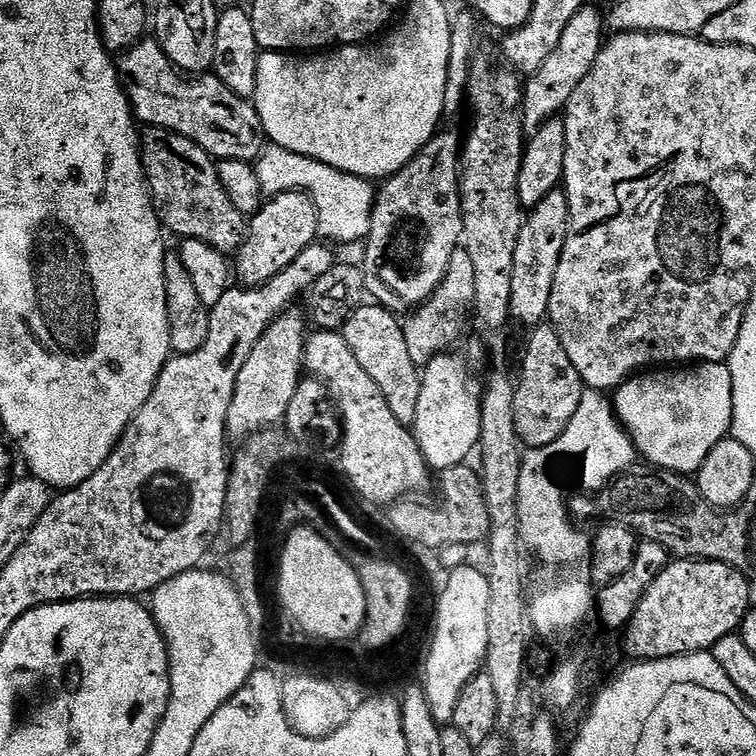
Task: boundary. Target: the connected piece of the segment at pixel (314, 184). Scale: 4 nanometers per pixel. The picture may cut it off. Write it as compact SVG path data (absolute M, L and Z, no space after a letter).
M273 143L265 147L261 156L255 160L254 167L258 174L258 186L262 186L265 197L280 196L284 192L305 192L309 196L318 214L319 235L325 241L333 245L352 244L355 240L363 241L367 237L372 226L376 192L364 177L326 166L314 158L294 154Z

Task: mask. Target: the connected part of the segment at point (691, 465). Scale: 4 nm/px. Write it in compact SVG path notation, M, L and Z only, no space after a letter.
M693 363L691 366L680 366L675 370L648 370L637 374L631 380L620 385L614 392L616 417L632 437L637 453L649 460L649 465L666 472L695 474L700 471L702 462L732 431L732 411L734 394L732 379L727 363L706 364Z

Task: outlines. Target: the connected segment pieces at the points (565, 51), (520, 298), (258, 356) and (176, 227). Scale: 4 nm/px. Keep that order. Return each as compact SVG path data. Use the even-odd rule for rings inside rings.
M586 6L578 10L578 14L570 18L566 30L562 30L562 39L558 41L558 46L554 46L550 58L542 62L542 66L533 76L527 77L524 84L524 107L522 109L525 133L536 132L546 121L557 119L563 113L564 107L570 102L570 94L574 94L582 78L590 74L600 49L606 43L604 24L606 28L605 13L603 16L598 9Z
M562 190L551 192L524 217L518 246L514 246L514 274L512 275L511 319L531 330L545 323L550 306L550 290L554 290L554 274L566 246L570 230L570 202Z
M295 311L282 313L266 330L266 334L258 338L258 346L250 350L250 358L246 358L242 374L238 374L234 398L228 411L228 436L236 439L236 442L255 432L277 427L287 417L288 409L293 407L295 400L292 399L300 388L300 372L305 371L304 345L310 335L305 313Z
M148 128L140 137L140 161L156 215L171 235L173 232L176 238L206 242L206 246L225 254L239 252L248 237L250 220L230 202L218 178L217 161L206 150L182 138L182 134Z

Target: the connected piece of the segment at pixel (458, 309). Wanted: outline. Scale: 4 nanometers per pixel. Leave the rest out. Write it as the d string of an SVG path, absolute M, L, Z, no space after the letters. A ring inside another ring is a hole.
M461 246L450 258L450 266L446 266L446 278L442 278L431 298L411 313L412 320L403 321L406 346L410 349L410 358L414 358L417 366L426 365L435 356L451 353L455 349L452 347L463 338L464 331L468 328L468 320L470 324L473 302L474 265L470 254Z

